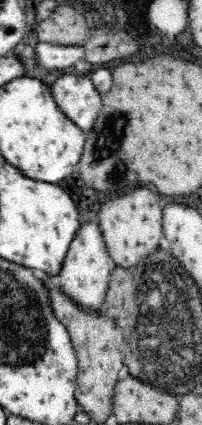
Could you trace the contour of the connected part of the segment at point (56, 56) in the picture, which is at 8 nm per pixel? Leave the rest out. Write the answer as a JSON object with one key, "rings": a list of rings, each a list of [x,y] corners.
{"rings":[[[34,40],[36,45],[37,59],[39,63],[50,71],[52,69],[63,69],[75,67],[77,61],[84,56],[84,47],[81,45],[56,45],[53,43],[40,42]]]}

